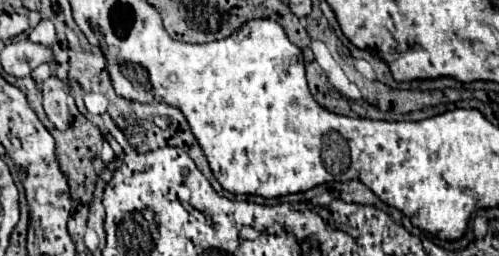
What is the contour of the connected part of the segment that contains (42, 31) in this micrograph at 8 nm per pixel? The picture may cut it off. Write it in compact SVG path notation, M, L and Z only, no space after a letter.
M41 18L41 22L31 30L31 41L41 43L46 47L51 47L56 40L56 31L51 20Z

